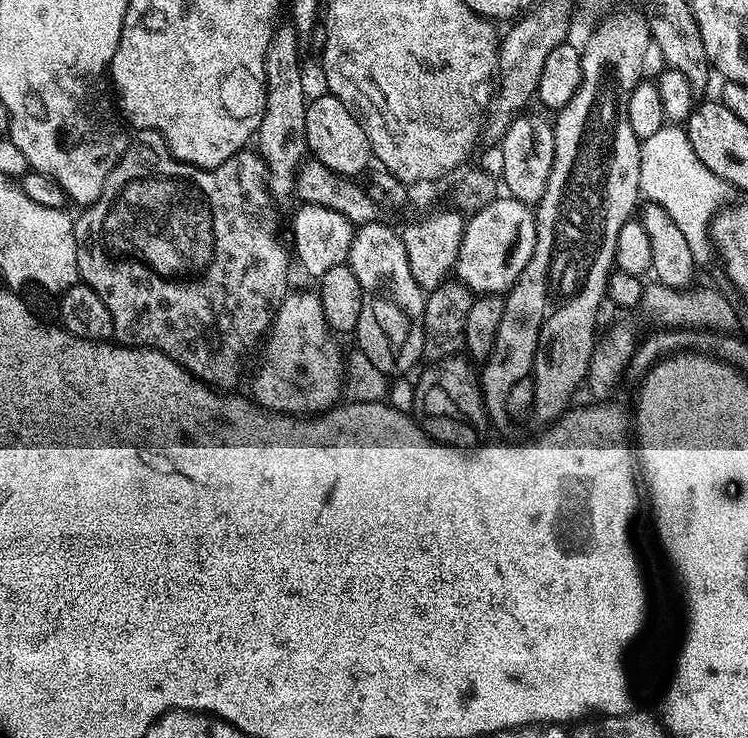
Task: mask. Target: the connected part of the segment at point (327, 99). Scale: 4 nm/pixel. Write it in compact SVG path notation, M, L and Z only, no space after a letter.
M323 95L317 100L309 99L306 104L306 142L311 159L322 162L322 166L330 166L330 170L339 176L359 177L359 172L369 171L374 160L364 125L360 117L337 96Z

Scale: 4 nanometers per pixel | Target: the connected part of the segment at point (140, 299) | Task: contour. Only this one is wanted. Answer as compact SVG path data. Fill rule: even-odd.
M141 128L135 133L128 141L128 149L122 154L122 158L114 166L114 170L110 170L110 174L106 178L106 182L102 186L102 194L98 194L98 198L94 203L87 205L83 209L84 212L79 217L78 215L74 220L74 238L76 239L76 253L78 254L78 270L80 271L80 280L90 286L90 290L94 290L94 294L98 294L98 298L102 298L102 302L106 302L106 310L110 310L110 318L114 318L114 337L119 343L130 348L153 348L158 350L162 354L166 354L174 362L178 362L178 366L185 368L188 373L195 376L197 380L203 380L205 384L209 386L215 386L220 390L228 390L232 383L240 376L240 359L248 352L248 347L259 338L263 337L265 333L272 327L272 318L276 314L276 307L282 303L285 296L290 291L290 285L288 285L288 256L290 260L290 252L280 245L280 240L276 237L276 208L274 198L268 191L266 185L266 173L264 171L264 162L260 159L259 155L255 151L245 150L242 152L235 152L230 158L226 158L226 162L222 162L222 166L217 168L196 168L192 164L187 164L174 156L168 144L164 140L164 136L160 132L155 132L152 128Z

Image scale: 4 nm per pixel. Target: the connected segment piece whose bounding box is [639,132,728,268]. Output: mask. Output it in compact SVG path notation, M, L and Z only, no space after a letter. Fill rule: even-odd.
M657 132L641 143L639 182L641 193L651 203L658 204L663 209L672 204L667 214L685 235L697 267L704 267L709 258L712 258L710 223L727 201L728 185L725 181L703 165L702 160L694 154L691 144L688 145L688 152L680 152L680 156L676 156L676 148L672 148L672 136L660 136ZM652 160L656 160L656 176L648 176L648 164L652 164ZM660 168L684 168L684 172L664 172L664 180L660 180ZM668 196L672 196L672 200L668 200Z

